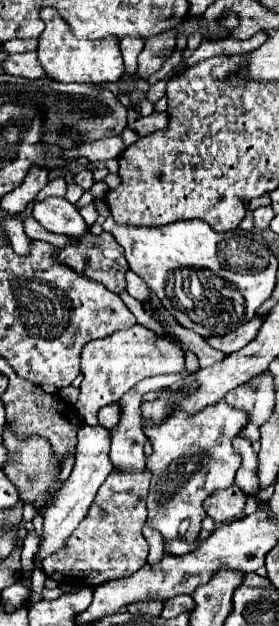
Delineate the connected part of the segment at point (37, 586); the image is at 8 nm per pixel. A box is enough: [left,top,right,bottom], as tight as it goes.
[27,569,47,607]

